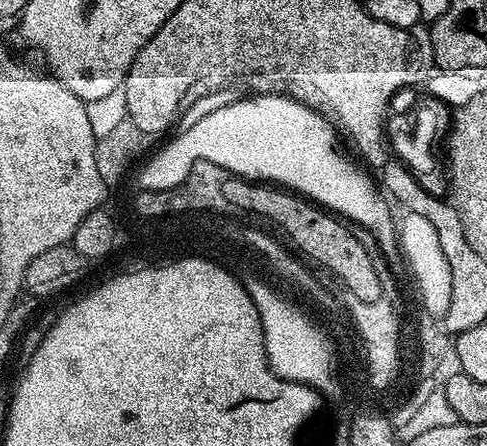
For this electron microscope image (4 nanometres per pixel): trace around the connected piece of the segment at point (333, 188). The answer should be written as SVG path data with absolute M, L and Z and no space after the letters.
M256 95L224 109L216 109L216 113L208 113L208 117L196 121L192 129L180 133L180 137L169 139L150 155L155 154L143 165L142 172L138 175L138 187L143 191L172 190L184 181L195 161L212 161L225 168L231 176L245 177L251 181L269 181L301 193L305 198L329 209L335 216L370 231L387 261L391 265L402 263L404 256L399 246L399 228L396 226L395 216L390 216L391 204L384 198L376 183L374 188L373 181L361 171L363 168L338 148L335 128L330 128L312 108L305 107L296 100L297 98L285 95Z

